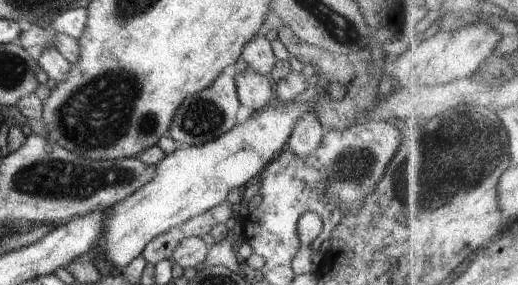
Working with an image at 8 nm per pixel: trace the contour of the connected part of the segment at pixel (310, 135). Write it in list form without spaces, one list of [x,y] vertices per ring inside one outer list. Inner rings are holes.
[[[308,113],[300,119],[300,123],[294,125],[292,135],[288,137],[286,149],[300,157],[306,157],[318,149],[325,135],[326,128],[320,124],[317,115]]]

